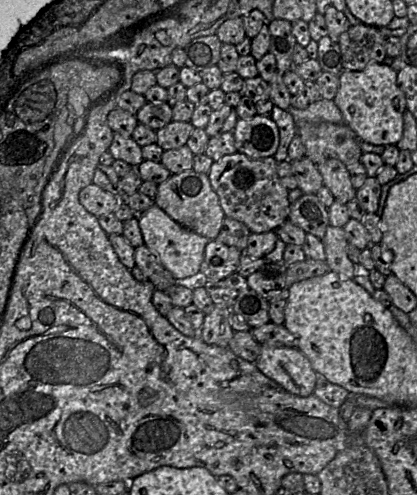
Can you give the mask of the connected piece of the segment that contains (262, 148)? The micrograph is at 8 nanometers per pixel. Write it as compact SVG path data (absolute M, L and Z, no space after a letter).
M255 116L248 119L239 119L233 130L236 150L252 159L273 157L280 142L279 130L271 117Z

